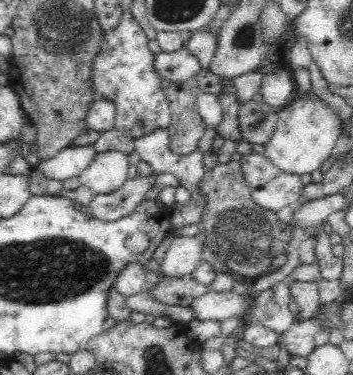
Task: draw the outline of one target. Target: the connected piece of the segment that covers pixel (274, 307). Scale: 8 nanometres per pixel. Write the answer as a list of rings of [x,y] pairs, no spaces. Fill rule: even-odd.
[[[289,275],[256,294],[249,312],[250,321],[277,334],[289,330],[289,326],[294,323],[293,314],[289,311],[289,304],[293,302],[290,291],[293,281],[295,279]]]

